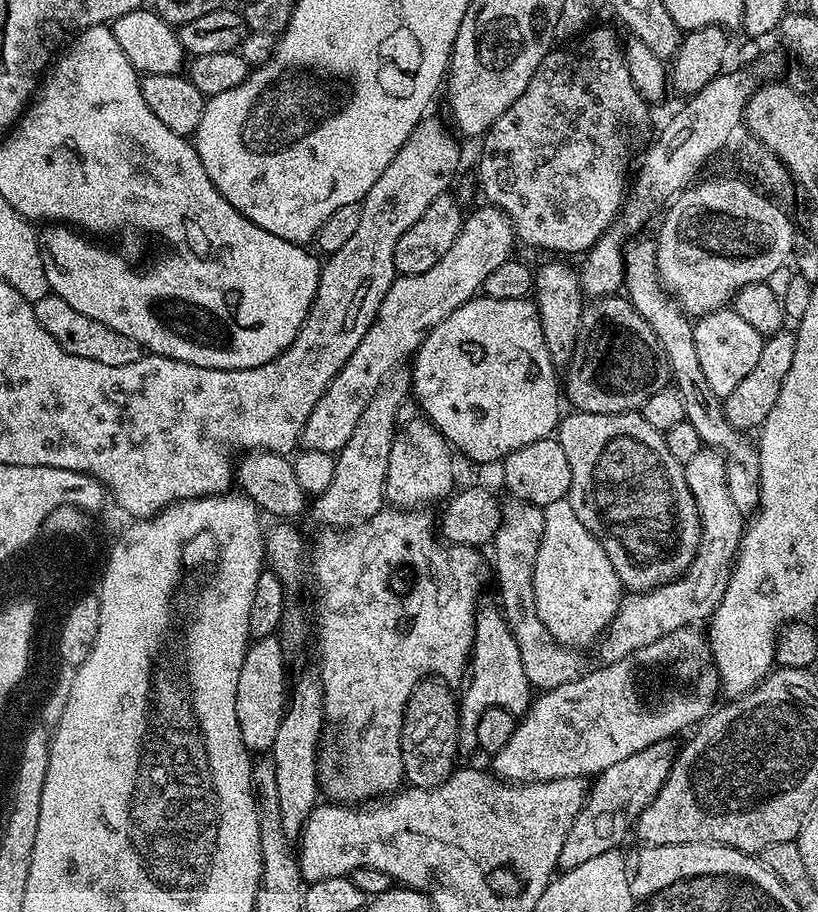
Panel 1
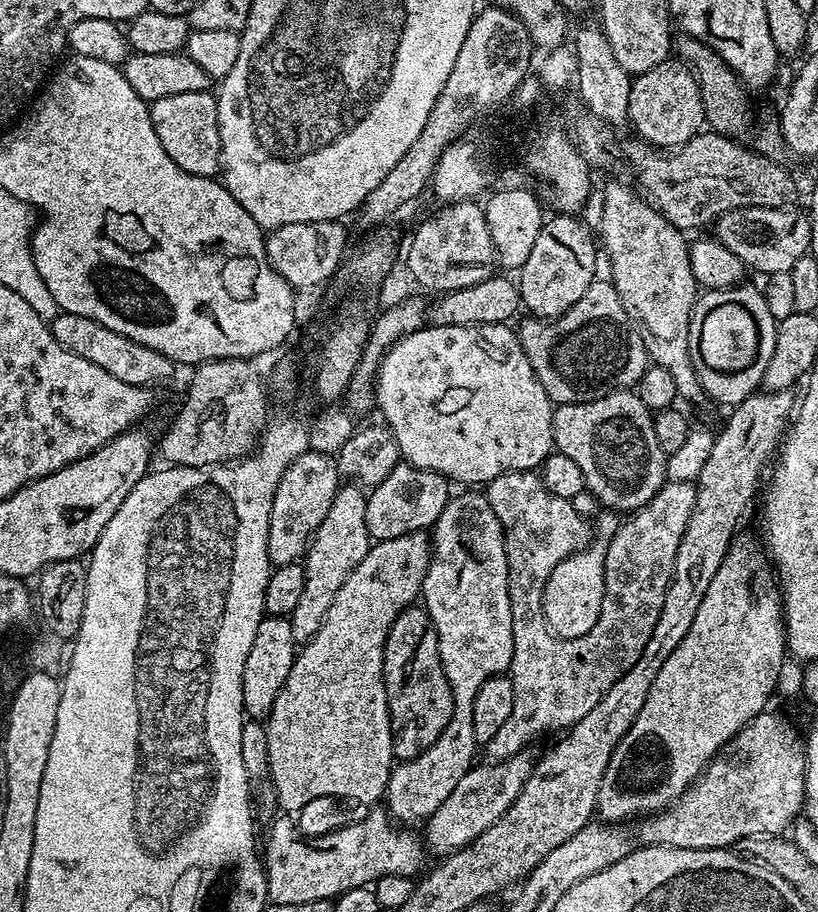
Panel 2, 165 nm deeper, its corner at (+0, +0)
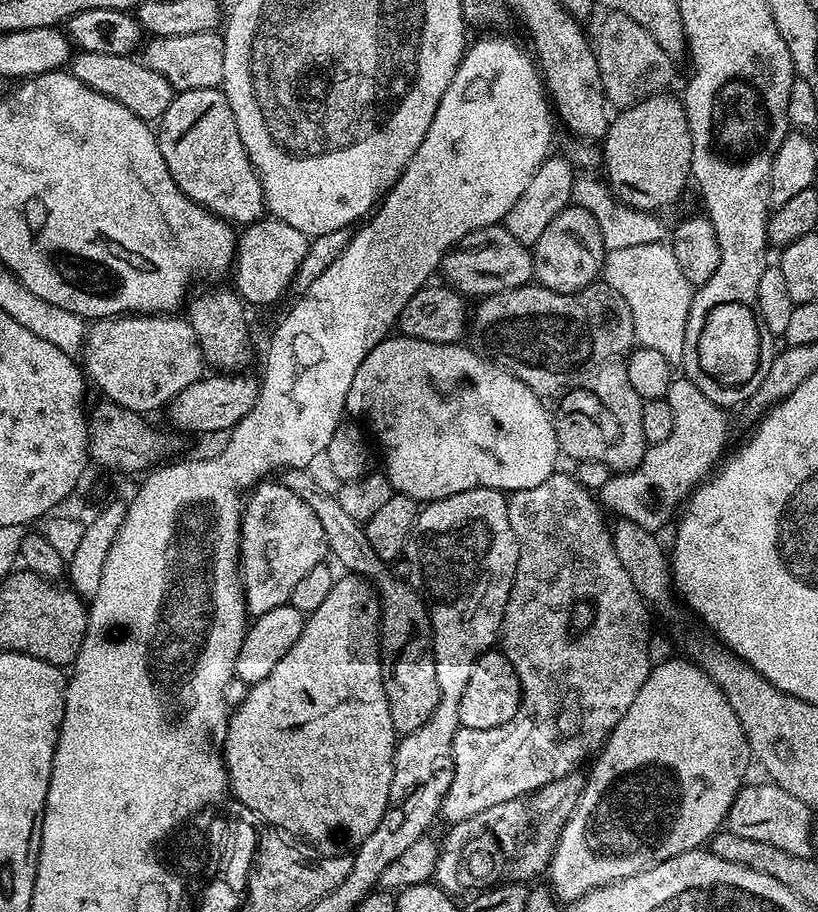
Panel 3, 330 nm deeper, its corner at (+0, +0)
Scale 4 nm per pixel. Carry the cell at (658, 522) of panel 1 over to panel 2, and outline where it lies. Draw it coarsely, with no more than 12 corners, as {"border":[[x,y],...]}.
{"border":[[632,390],[553,411],[597,505],[646,507],[668,462]]}

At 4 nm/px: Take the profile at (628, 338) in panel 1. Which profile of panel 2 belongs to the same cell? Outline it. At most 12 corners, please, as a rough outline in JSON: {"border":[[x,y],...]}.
{"border":[[616,285],[527,318],[522,350],[553,405],[635,389],[650,366]]}

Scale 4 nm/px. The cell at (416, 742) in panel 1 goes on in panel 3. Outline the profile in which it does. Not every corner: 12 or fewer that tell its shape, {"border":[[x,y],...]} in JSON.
{"border":[[286,468],[331,559],[374,582],[380,665],[397,733],[438,706],[432,618],[308,468]]}

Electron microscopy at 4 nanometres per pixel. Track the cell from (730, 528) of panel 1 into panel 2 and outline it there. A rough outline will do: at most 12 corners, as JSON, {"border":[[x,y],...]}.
{"border":[[535,471],[486,485],[504,531],[521,755],[578,723],[662,614],[696,484],[664,483],[607,541],[590,634],[544,613],[590,524]]}

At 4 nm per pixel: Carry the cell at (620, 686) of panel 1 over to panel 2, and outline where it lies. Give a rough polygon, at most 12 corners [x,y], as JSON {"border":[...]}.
{"border":[[533,761],[477,763],[428,817],[427,847],[459,852],[518,798]]}

